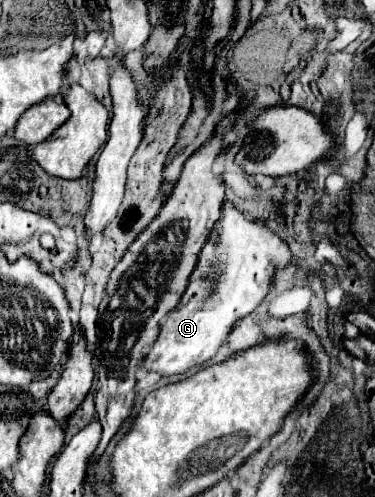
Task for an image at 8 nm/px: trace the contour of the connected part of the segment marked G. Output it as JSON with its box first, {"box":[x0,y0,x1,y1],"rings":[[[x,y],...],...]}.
{"box":[143,202,293,376],"rings":[[[225,202],[221,218],[201,248],[187,290],[177,308],[161,322],[159,338],[147,350],[143,368],[159,372],[161,376],[171,376],[213,358],[233,326],[265,300],[275,272],[285,270],[291,260],[293,254],[279,234],[275,234],[263,220],[251,218],[249,212]]]}

